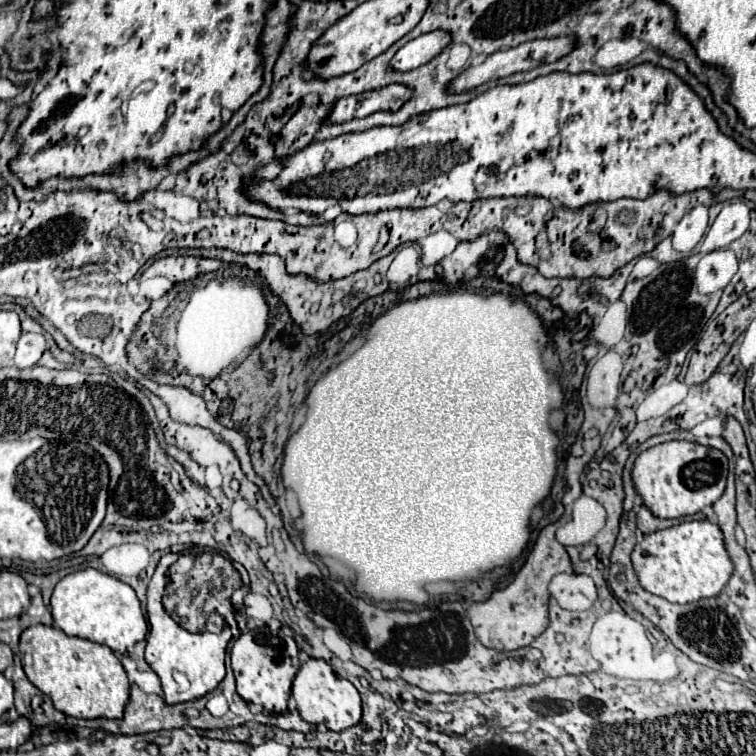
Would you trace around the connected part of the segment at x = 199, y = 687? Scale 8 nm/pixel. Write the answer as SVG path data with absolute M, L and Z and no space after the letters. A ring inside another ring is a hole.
M168 553L160 559L156 573L148 585L148 623L150 623L150 633L146 639L146 663L150 669L160 677L162 681L162 691L164 691L164 701L168 705L178 705L186 701L200 699L214 691L218 683L224 679L224 657L226 657L226 645L232 637L230 629L222 629L220 633L190 633L182 625L178 625L168 613L164 611L162 605L162 595L166 585L170 583L168 579L168 567L178 559L180 555ZM174 671L182 671L188 679L186 687L180 687L174 681Z

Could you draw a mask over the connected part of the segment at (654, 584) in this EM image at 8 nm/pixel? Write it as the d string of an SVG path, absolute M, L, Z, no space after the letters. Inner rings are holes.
M708 519L686 521L646 535L634 547L632 563L640 585L670 603L692 603L702 597L716 597L734 571L724 535L720 527Z

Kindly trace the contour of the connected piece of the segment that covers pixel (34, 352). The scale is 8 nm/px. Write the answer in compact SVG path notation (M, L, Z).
M22 333L14 355L14 367L18 369L32 367L42 357L44 351L46 351L46 339L40 333Z

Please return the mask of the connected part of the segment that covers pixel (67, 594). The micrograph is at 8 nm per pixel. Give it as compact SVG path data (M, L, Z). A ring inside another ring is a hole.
M90 567L70 573L58 581L50 599L50 611L54 625L66 635L106 645L116 653L124 653L134 647L148 633L148 625L134 589L112 575Z

